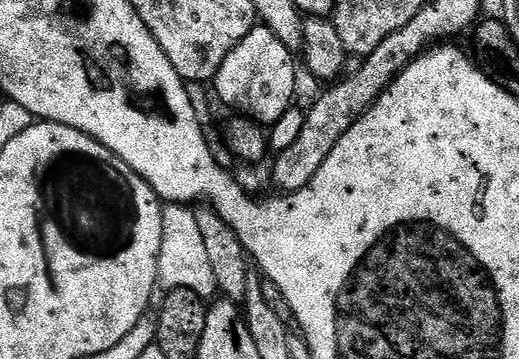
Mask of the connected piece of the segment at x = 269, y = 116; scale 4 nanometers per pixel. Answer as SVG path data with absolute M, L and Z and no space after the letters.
M258 25L227 56L226 63L212 81L212 87L215 87L224 104L237 106L241 114L259 124L268 126L277 122L270 129L270 145L277 154L294 147L294 143L302 135L306 116L303 108L288 110L296 91L296 63L292 53L293 50L270 32L267 26Z

